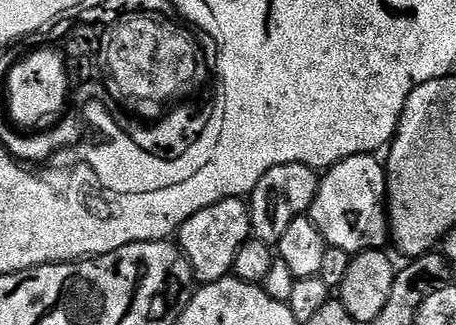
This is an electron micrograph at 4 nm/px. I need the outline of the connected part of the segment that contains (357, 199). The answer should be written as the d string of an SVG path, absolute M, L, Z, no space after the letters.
M363 153L333 165L321 176L310 216L329 245L342 247L342 251L353 255L368 249L383 250L390 241L385 162L379 156Z

